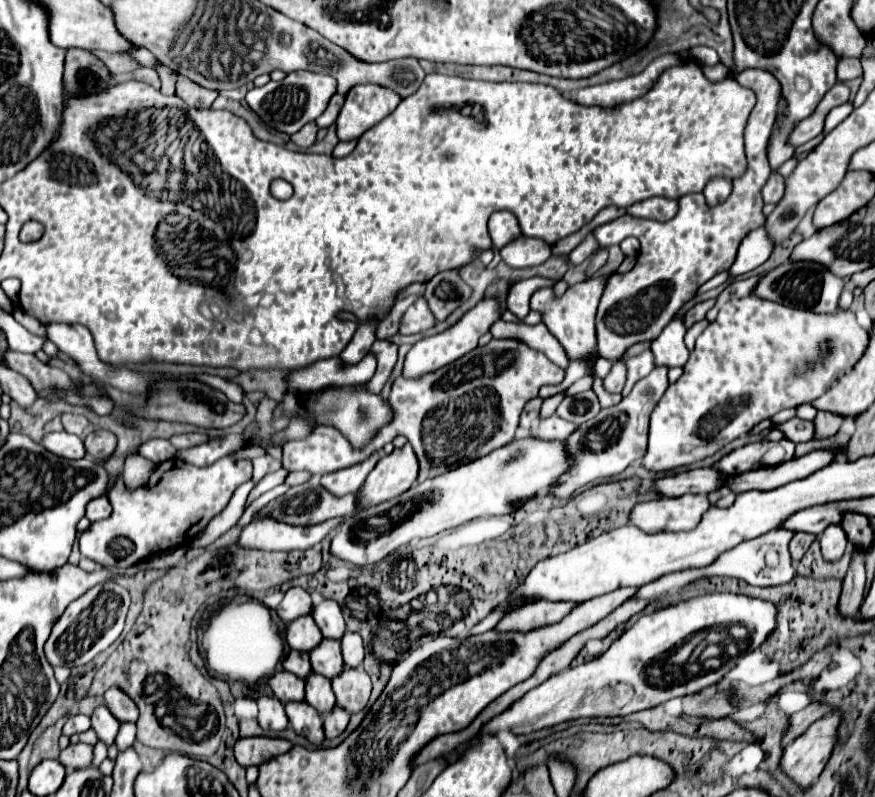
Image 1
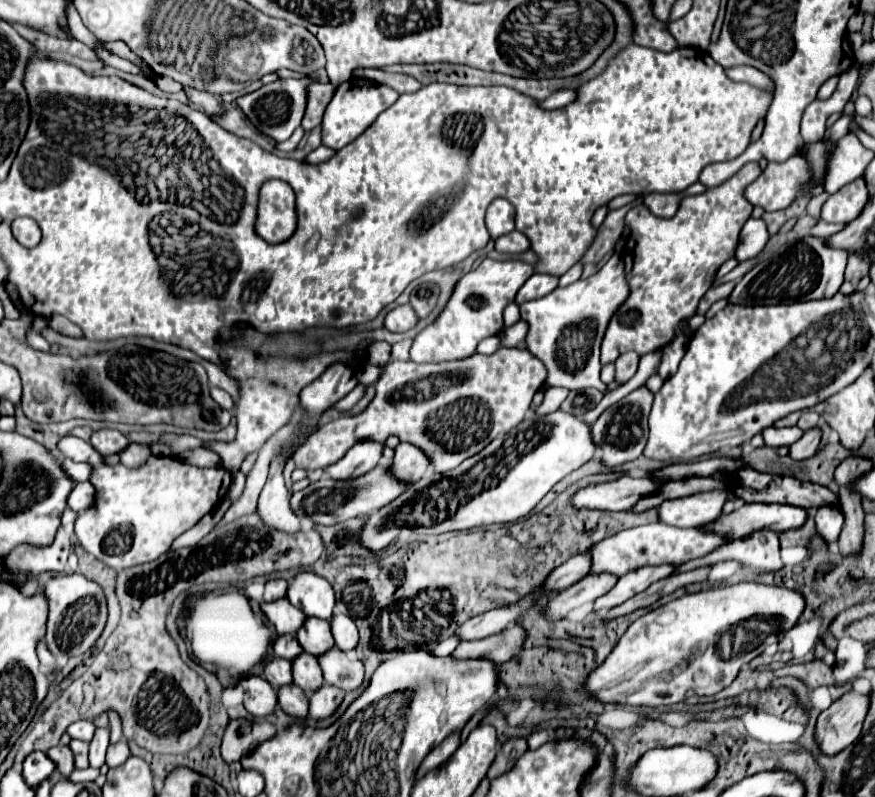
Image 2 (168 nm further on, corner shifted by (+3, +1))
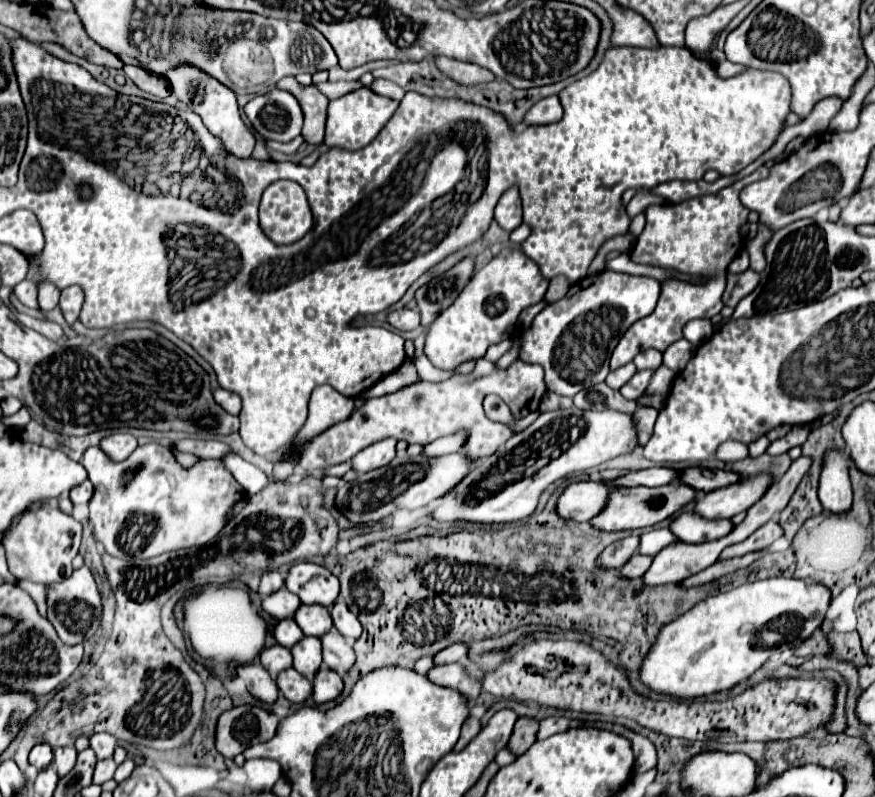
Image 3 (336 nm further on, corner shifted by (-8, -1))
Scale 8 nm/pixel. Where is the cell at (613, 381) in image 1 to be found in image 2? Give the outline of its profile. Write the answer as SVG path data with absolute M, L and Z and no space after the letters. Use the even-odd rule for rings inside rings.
M628 351L624 353L618 361L616 361L616 381L618 383L626 383L638 369L638 361L640 361L640 355L634 353L634 351Z

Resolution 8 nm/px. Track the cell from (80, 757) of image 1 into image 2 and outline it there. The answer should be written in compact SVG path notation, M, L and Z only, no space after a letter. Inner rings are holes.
M56 745L56 747L52 747L46 755L54 761L58 773L60 773L62 777L68 777L68 775L72 773L72 769L74 769L74 755L72 755L70 747L66 747L66 745L60 747L60 745Z

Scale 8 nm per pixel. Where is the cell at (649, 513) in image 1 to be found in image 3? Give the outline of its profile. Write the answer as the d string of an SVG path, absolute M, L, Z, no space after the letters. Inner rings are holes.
M761 473L745 477L741 483L709 491L697 499L693 513L705 519L731 519L733 515L747 511L749 505L761 499L769 483L771 475Z

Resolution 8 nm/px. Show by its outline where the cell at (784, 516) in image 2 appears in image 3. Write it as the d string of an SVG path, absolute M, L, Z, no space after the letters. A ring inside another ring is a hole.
M683 513L671 523L673 533L681 537L683 543L705 543L705 541L715 541L733 531L733 521L731 519L721 519L721 521L709 521L703 517L695 517L695 513Z

